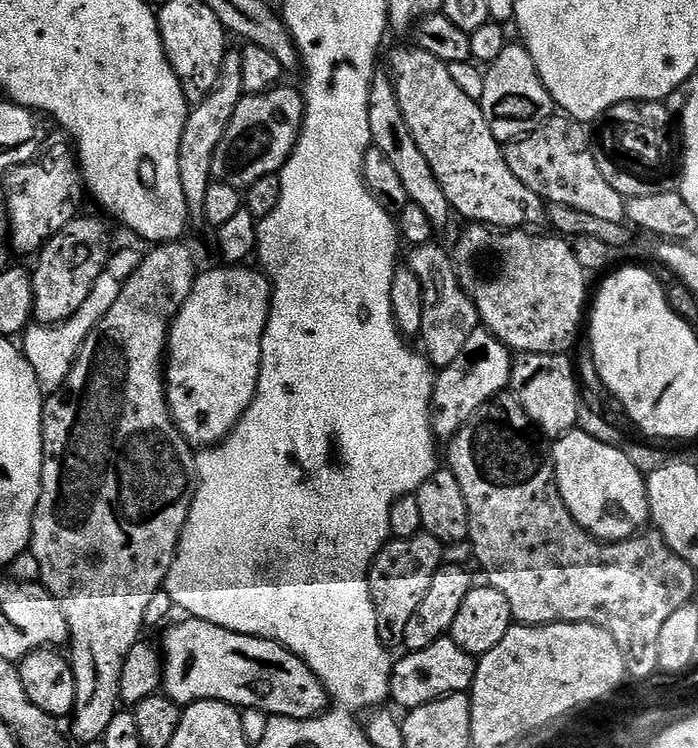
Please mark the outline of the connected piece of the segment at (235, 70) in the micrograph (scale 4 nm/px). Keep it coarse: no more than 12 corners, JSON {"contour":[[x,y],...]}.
{"contour":[[240,52],[189,111],[178,150],[182,194],[204,215],[214,150],[244,97]]}

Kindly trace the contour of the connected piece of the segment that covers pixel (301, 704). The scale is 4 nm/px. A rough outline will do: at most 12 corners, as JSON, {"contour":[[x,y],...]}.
{"contour":[[184,618],[162,692],[315,720],[328,692],[278,642]]}

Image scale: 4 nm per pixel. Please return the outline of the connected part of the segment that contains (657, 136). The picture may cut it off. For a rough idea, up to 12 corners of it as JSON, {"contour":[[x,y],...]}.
{"contour":[[655,100],[594,128],[598,170],[625,198],[670,194],[682,148]]}

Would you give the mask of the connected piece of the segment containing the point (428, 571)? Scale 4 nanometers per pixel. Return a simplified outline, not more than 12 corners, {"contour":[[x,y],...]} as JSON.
{"contour":[[389,539],[368,581],[385,648],[403,645],[445,545]]}

